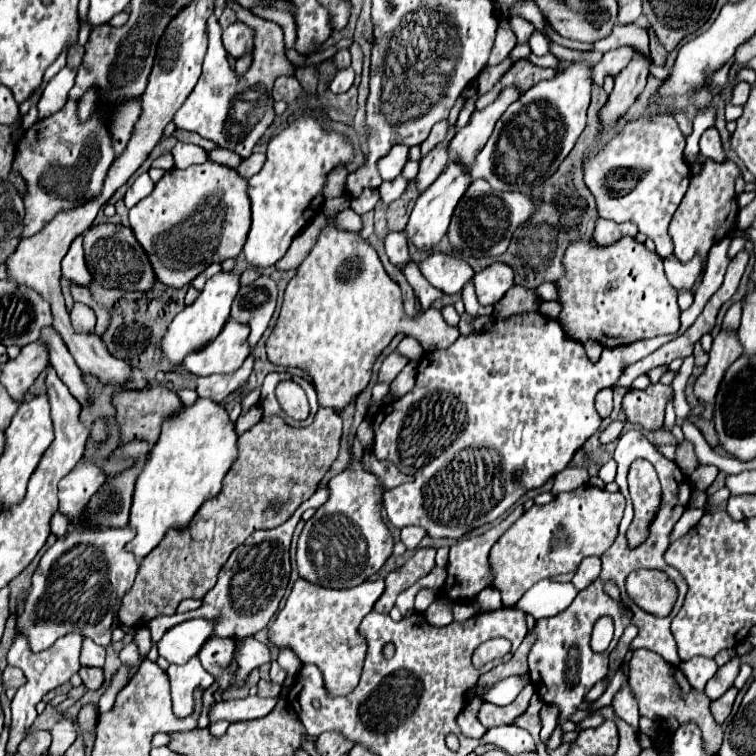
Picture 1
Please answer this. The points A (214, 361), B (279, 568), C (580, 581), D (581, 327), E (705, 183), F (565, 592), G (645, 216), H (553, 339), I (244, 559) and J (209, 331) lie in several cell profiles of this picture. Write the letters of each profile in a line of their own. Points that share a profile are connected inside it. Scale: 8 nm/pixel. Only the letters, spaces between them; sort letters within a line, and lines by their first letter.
A
B I
C
D
E
F
G
H
J

